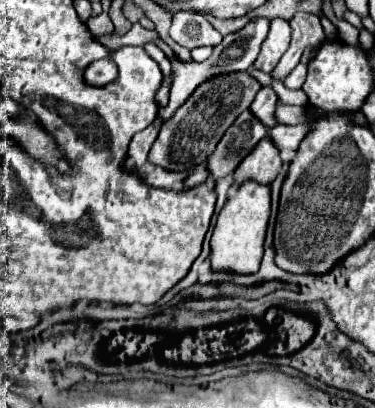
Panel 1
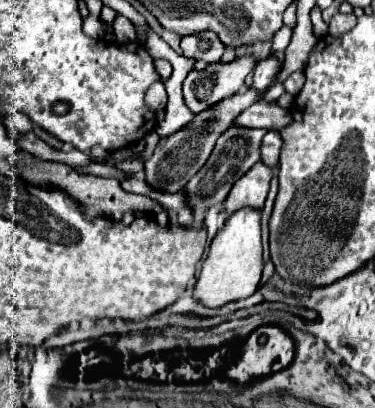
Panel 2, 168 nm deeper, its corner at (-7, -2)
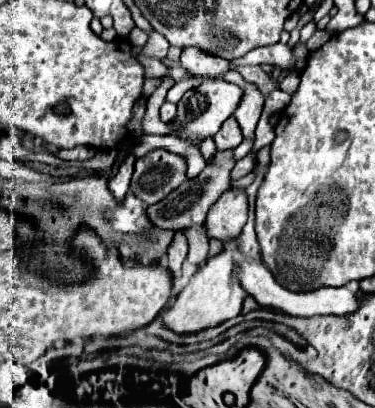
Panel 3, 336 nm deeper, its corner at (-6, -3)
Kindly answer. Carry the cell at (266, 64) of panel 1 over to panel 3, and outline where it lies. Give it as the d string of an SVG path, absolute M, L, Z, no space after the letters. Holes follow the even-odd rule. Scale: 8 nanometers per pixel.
M230 70L223 75L223 79L234 84L237 84L243 88L243 100L239 102L239 108L235 110L235 118L243 130L243 136L245 138L253 138L255 134L255 126L259 122L259 116L261 116L261 110L263 110L263 92L255 86L243 80L242 76L236 70Z

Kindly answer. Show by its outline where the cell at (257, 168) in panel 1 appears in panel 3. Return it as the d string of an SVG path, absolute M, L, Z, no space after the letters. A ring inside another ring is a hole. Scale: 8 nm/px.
M233 186L227 188L227 192L221 194L221 198L211 206L211 212L207 214L205 228L209 238L217 238L221 242L237 238L247 222L247 212L249 202L245 190Z

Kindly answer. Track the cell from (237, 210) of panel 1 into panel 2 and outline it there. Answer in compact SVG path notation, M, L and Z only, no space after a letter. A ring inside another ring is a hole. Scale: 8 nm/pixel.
M240 209L228 217L222 231L214 237L192 297L204 307L224 307L226 303L246 299L260 287L262 267L260 211Z

